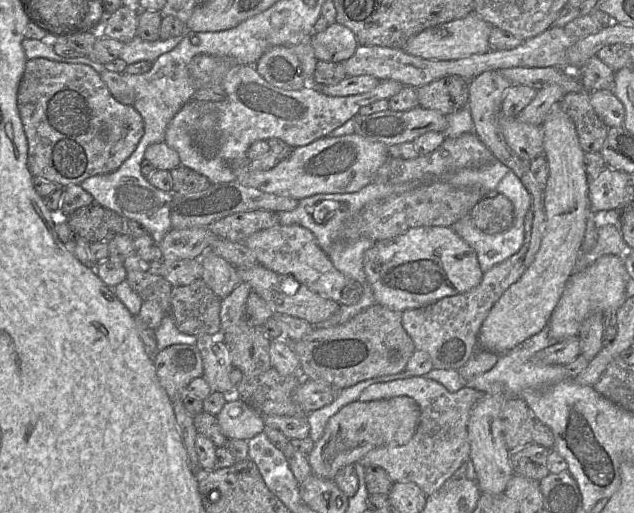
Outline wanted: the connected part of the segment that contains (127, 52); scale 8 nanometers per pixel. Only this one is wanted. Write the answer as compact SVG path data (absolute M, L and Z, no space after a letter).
M179 35L166 40L145 41L136 36L124 43L119 58L125 61L127 65L139 61L153 63L160 55L172 50L183 37L184 35Z

